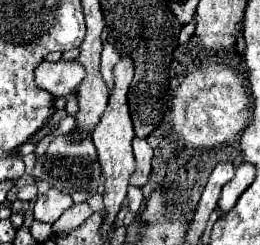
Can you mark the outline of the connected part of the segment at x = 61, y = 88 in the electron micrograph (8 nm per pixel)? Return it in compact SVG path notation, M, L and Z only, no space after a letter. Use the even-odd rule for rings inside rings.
M42 61L34 69L34 79L40 89L46 89L54 97L64 97L72 93L76 85L84 79L84 69L76 65L76 61L68 61L68 63Z

